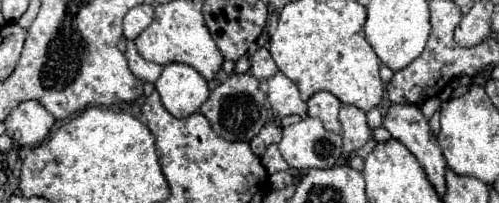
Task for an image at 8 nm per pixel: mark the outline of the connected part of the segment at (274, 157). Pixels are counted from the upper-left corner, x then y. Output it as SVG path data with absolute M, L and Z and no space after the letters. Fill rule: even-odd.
M270 145L268 149L266 149L266 159L264 159L264 155L262 155L262 163L264 163L264 167L268 169L268 173L272 174L274 171L290 171L292 173L292 169L286 165L283 157L280 154L278 145Z

